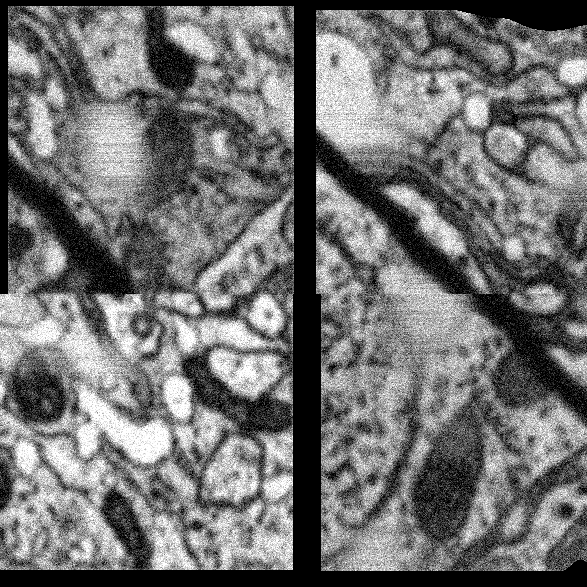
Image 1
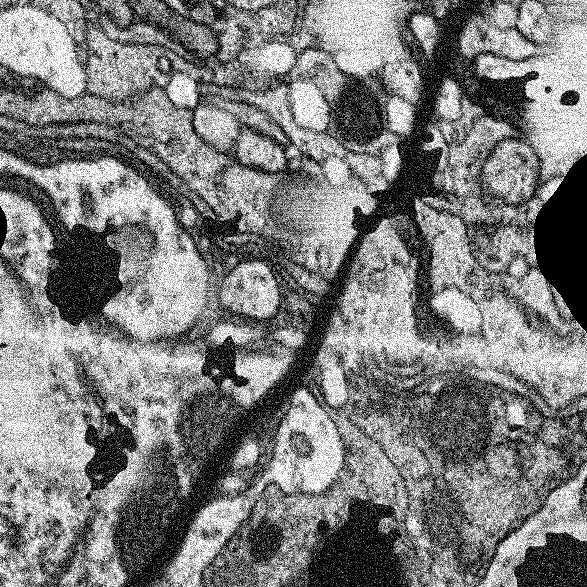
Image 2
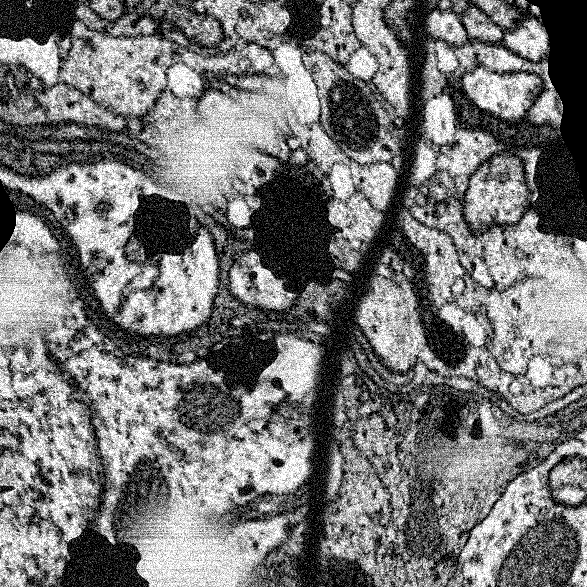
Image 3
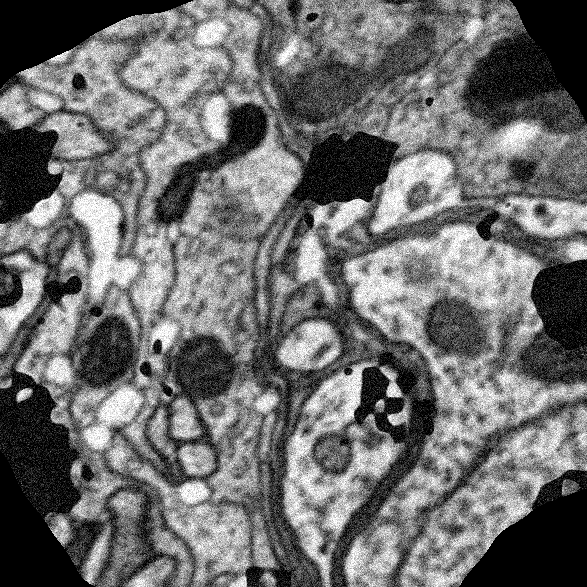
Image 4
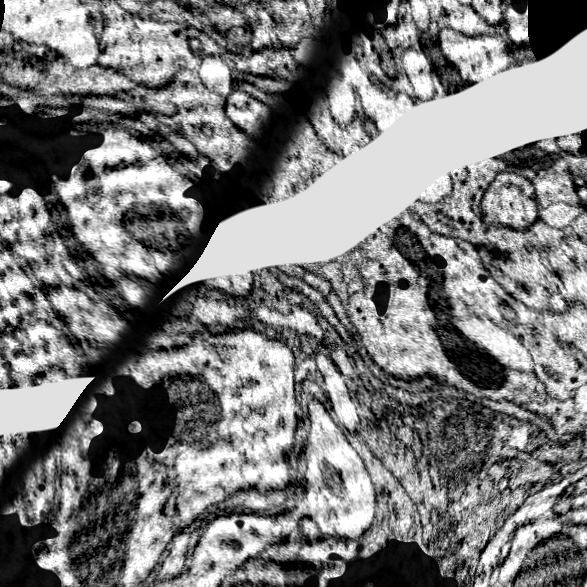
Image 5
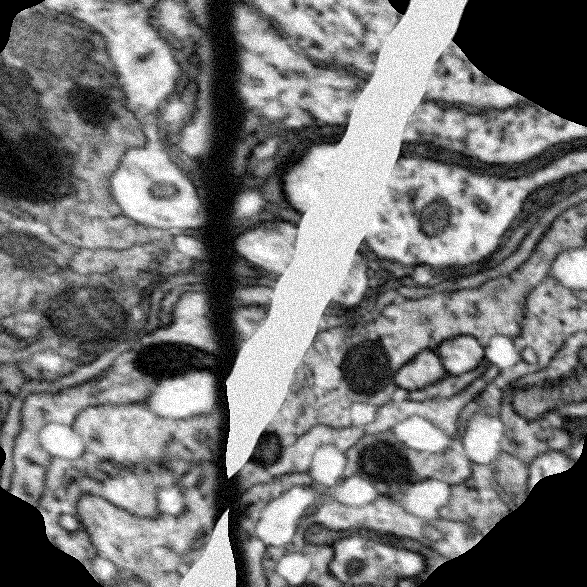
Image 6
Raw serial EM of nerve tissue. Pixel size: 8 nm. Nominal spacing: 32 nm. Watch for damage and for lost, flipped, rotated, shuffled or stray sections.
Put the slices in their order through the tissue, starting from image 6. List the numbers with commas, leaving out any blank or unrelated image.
6, 2, 5, 1, 4, 3

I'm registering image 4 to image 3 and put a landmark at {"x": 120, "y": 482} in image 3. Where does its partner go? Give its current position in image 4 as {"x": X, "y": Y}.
{"x": 562, "y": 385}

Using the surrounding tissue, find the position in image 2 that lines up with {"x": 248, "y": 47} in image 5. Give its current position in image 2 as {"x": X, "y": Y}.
{"x": 214, "y": 58}

